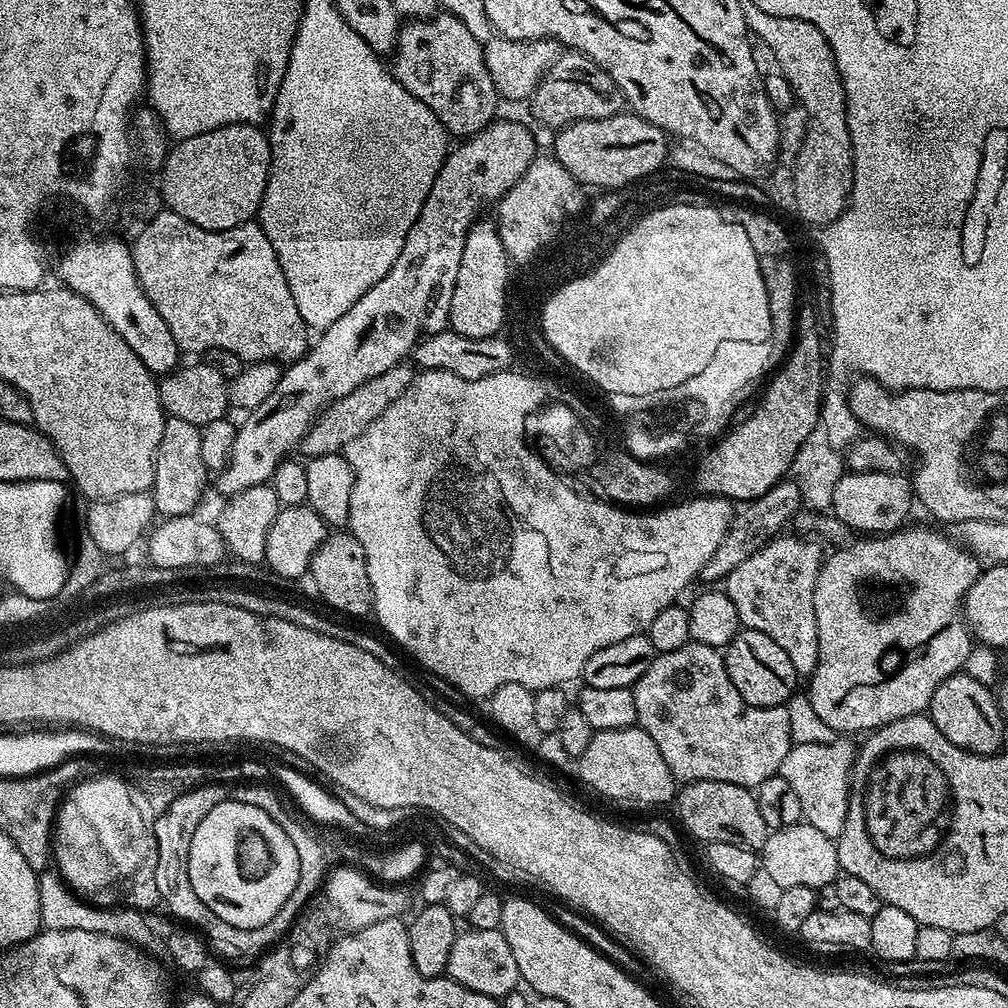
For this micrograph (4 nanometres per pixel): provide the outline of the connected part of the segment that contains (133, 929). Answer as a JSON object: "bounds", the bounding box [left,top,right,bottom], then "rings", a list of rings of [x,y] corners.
{"bounds":[38,870,165,957],"rings":[[[52,870],[39,873],[38,879],[40,882],[40,922],[44,928],[90,930],[107,936],[119,936],[121,940],[128,941],[129,944],[153,957],[165,955],[163,938],[157,934],[153,921],[151,919],[148,921],[142,913],[135,912],[132,908],[95,908],[92,904],[83,904],[80,901],[83,899]]]}

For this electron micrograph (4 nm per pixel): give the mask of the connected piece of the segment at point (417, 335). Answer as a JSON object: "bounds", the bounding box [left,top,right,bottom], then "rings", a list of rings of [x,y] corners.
{"bounds":[215,118,538,498],"rings":[[[497,118],[491,124],[487,124],[480,132],[475,132],[473,136],[461,139],[460,144],[451,149],[448,155],[444,157],[444,165],[438,170],[438,174],[434,178],[434,186],[430,186],[430,194],[426,198],[426,202],[422,206],[422,210],[418,214],[418,218],[414,222],[414,226],[410,226],[410,234],[406,234],[406,242],[402,246],[402,254],[398,254],[398,258],[394,262],[394,266],[390,266],[390,270],[386,274],[386,278],[382,278],[374,286],[370,286],[370,290],[366,290],[366,294],[362,294],[362,298],[358,298],[358,302],[354,302],[354,306],[350,306],[350,310],[346,310],[346,314],[342,314],[342,318],[338,318],[338,322],[334,322],[328,328],[323,329],[319,333],[320,336],[315,337],[314,343],[309,347],[308,351],[300,357],[299,360],[291,361],[281,371],[280,381],[278,386],[274,386],[274,394],[270,394],[270,398],[266,398],[266,402],[262,402],[262,406],[251,409],[247,413],[248,416],[244,421],[239,421],[236,437],[234,438],[234,446],[232,453],[228,456],[228,464],[215,477],[216,488],[221,492],[221,497],[227,498],[238,494],[242,490],[246,490],[250,486],[258,486],[259,484],[267,484],[272,479],[274,470],[280,465],[283,460],[289,455],[291,448],[295,449],[299,445],[300,440],[306,434],[306,430],[312,424],[312,421],[328,407],[332,401],[342,398],[346,394],[350,394],[354,390],[358,390],[358,386],[365,384],[370,378],[378,378],[378,374],[386,374],[386,370],[390,370],[395,364],[401,363],[416,347],[416,343],[424,337],[434,334],[435,332],[443,332],[449,327],[448,315],[450,314],[450,298],[454,298],[454,282],[458,282],[458,265],[462,262],[462,246],[466,246],[466,234],[471,230],[474,221],[481,215],[480,207],[483,204],[489,206],[495,205],[501,196],[505,196],[510,190],[510,186],[514,186],[514,182],[518,182],[518,178],[522,178],[522,174],[526,174],[526,170],[532,165],[532,161],[538,155],[536,149],[536,140],[532,137],[532,132],[528,128],[523,128],[516,120],[503,120]]]}

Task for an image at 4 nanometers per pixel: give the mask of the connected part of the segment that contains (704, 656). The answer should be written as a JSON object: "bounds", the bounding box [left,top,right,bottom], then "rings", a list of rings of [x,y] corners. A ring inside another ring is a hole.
{"bounds":[632,642,793,790],"rings":[[[689,642],[678,646],[678,650],[661,652],[650,662],[650,670],[646,670],[646,674],[642,674],[642,678],[638,678],[638,682],[632,688],[632,693],[634,694],[636,724],[644,728],[646,734],[650,734],[650,738],[654,738],[654,746],[658,746],[659,752],[662,753],[662,758],[666,758],[666,766],[670,766],[672,776],[677,782],[687,782],[690,780],[734,782],[743,788],[755,790],[759,784],[766,782],[766,778],[779,773],[782,766],[782,758],[786,758],[786,754],[792,749],[793,742],[790,734],[790,721],[786,708],[784,706],[779,708],[759,708],[758,706],[747,704],[742,698],[742,694],[738,694],[738,690],[734,690],[734,682],[730,682],[730,674],[726,674],[726,666],[724,665],[721,649]]]}

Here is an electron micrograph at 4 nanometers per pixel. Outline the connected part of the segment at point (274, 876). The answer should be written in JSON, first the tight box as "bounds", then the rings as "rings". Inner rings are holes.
{"bounds":[189,798,298,928],"rings":[[[227,798],[210,810],[199,823],[198,830],[194,831],[190,843],[189,872],[193,886],[191,895],[200,899],[213,917],[238,928],[260,928],[285,905],[286,898],[298,883],[298,850],[294,850],[294,842],[286,838],[286,830],[282,830],[282,826],[278,826],[266,810]]]}

